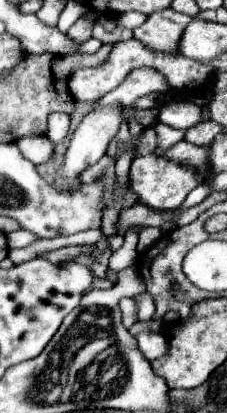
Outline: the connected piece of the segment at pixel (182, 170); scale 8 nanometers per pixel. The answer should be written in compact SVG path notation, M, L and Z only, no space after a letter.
M148 154L134 158L130 166L132 176L132 190L140 196L140 202L154 208L154 210L176 210L184 202L190 190L194 190L200 184L200 176L190 166L180 166L164 156Z

